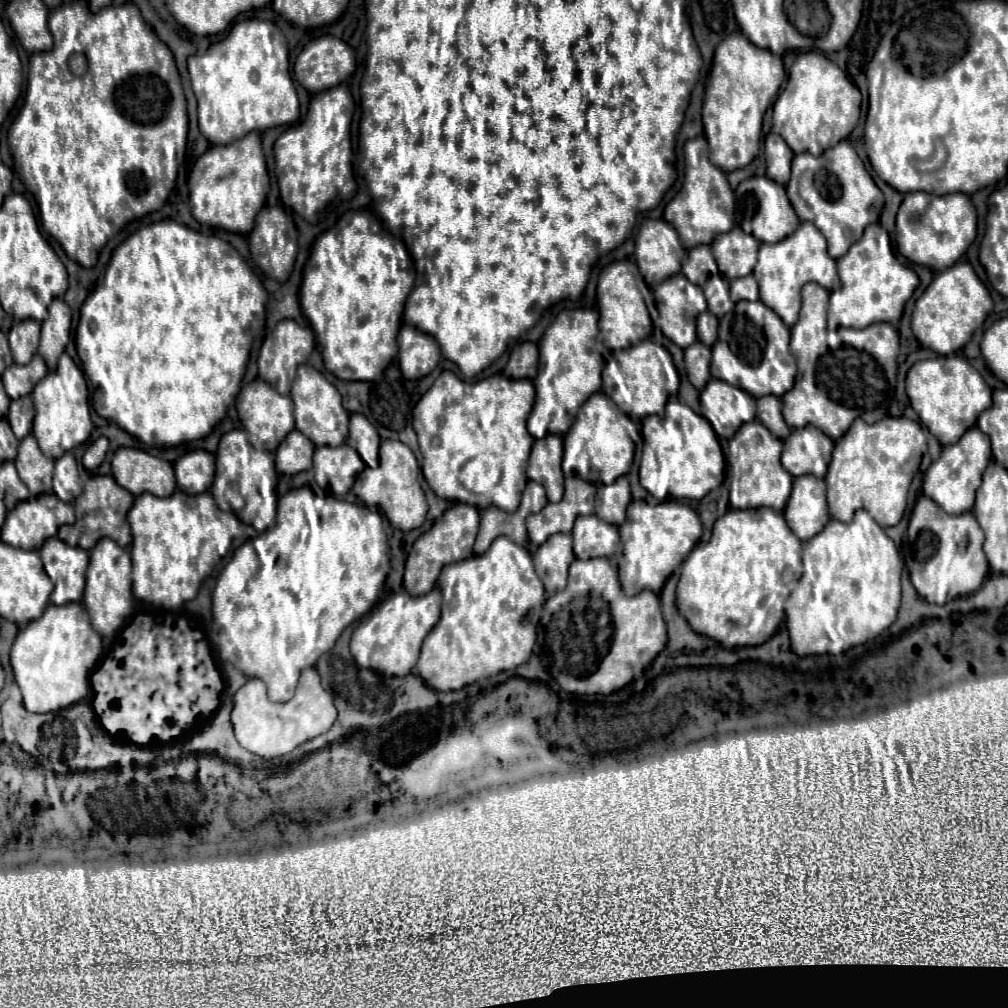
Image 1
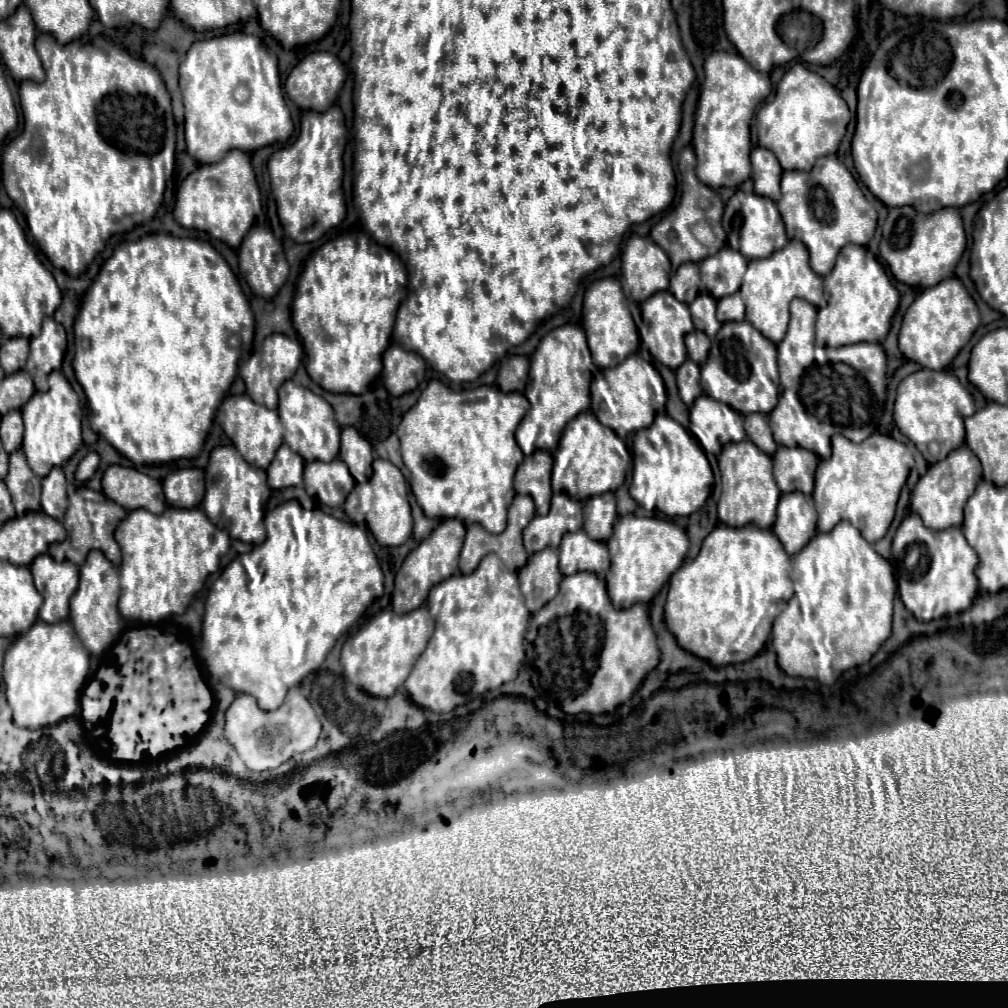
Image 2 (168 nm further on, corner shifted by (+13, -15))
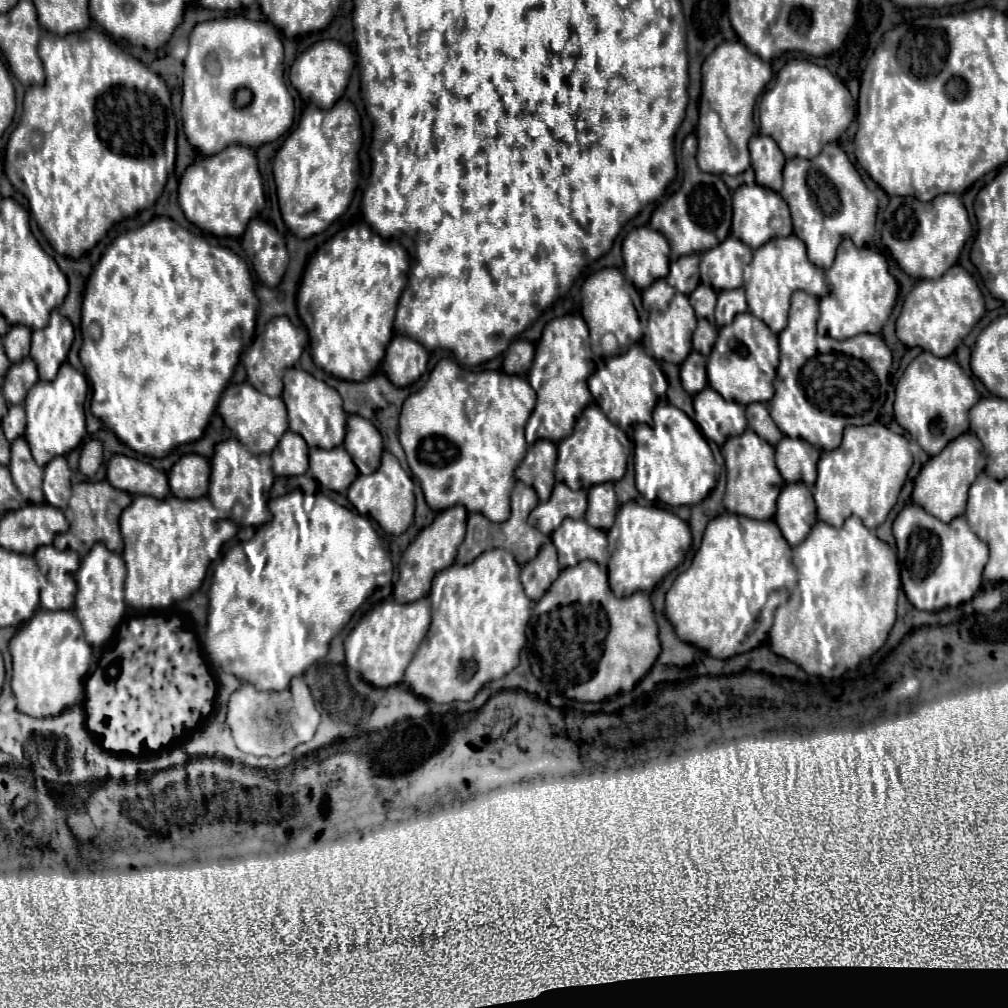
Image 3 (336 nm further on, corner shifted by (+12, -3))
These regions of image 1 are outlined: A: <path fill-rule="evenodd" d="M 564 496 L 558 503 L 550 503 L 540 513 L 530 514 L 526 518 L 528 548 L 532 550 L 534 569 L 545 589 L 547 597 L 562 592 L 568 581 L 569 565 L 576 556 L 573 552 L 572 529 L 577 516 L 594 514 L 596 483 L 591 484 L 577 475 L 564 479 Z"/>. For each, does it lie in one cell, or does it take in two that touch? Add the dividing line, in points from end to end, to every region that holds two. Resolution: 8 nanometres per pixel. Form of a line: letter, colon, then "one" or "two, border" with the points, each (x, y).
A: two, border (571, 534), (569, 532), (557, 532), (533, 551)

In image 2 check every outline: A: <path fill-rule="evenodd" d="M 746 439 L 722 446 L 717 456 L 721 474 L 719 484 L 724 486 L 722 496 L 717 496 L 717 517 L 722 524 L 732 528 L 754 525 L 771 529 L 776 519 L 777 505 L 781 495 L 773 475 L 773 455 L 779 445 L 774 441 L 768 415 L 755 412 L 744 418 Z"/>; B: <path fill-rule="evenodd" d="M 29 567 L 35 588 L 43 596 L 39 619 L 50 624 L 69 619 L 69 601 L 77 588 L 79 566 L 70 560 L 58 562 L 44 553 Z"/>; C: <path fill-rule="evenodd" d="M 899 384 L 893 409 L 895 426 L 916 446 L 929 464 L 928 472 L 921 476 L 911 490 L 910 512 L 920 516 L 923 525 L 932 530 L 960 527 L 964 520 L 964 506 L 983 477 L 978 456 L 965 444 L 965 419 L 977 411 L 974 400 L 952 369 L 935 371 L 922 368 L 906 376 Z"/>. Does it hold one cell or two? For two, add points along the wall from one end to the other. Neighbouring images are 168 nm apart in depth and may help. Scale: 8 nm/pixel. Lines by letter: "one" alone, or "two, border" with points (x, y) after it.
A: two, border (746, 439), (750, 439), (761, 450), (772, 457)
B: one
C: two, border (964, 443), (952, 449), (942, 459), (929, 465)

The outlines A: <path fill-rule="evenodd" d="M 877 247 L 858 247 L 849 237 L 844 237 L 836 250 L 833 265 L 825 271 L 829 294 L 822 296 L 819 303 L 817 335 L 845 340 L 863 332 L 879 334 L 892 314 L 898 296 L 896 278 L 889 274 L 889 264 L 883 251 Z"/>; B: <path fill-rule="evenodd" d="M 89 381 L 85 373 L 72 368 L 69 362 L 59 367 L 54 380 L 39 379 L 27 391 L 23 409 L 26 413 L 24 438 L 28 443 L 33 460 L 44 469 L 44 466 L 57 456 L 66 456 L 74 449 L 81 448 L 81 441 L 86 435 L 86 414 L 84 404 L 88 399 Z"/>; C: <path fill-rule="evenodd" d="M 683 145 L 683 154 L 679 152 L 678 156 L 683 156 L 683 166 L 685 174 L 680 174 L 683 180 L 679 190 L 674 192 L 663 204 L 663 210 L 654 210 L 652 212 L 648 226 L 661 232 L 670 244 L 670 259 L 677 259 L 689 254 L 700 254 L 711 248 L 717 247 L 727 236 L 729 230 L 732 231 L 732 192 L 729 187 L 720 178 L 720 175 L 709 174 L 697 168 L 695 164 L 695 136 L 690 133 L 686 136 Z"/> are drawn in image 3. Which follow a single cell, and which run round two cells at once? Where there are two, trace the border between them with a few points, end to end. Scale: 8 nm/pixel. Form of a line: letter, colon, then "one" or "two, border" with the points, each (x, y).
A: one
B: one
C: one

